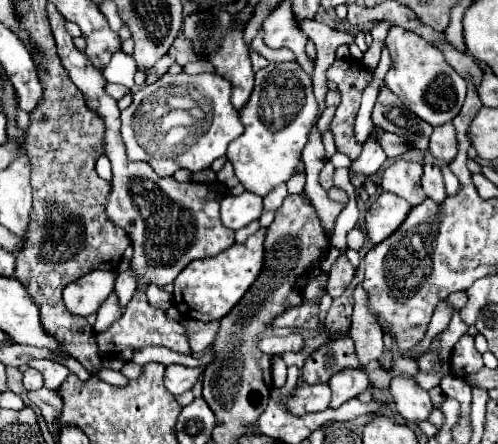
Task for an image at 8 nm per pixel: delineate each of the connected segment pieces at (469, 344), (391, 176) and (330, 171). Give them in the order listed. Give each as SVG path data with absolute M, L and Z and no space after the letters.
M468 332L462 334L452 350L452 374L466 380L474 376L482 366L482 354L474 346L474 336L470 336Z
M398 158L394 164L390 164L384 174L382 174L382 190L384 192L392 192L392 194L398 194L402 196L406 202L410 204L418 204L426 198L424 190L416 184L422 176L422 166L416 164L416 162L410 162L410 160L402 160Z
M326 162L326 166L320 172L320 184L324 190L334 188L334 166L330 162Z

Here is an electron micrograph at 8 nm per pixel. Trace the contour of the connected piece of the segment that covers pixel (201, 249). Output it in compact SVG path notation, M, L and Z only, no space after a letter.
M48 4L46 10L62 66L68 70L72 82L82 90L82 94L86 94L88 108L94 108L106 122L104 154L112 162L112 188L106 198L106 214L110 222L126 230L132 240L134 256L130 260L130 270L136 274L138 284L146 282L164 288L166 284L172 284L178 272L192 260L220 254L234 244L234 232L222 226L218 212L218 204L228 194L228 190L220 182L192 184L178 182L174 176L160 178L146 162L130 162L120 138L120 108L116 106L116 100L104 92L106 80L102 72L98 72L86 54L74 46L72 36L64 26L66 18L58 12L58 8Z

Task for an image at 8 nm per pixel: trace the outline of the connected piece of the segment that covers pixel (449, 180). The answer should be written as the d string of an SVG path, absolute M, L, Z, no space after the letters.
M444 164L442 166L442 176L444 176L444 184L446 184L446 194L448 196L456 196L460 192L460 182L458 178L450 172L450 168Z

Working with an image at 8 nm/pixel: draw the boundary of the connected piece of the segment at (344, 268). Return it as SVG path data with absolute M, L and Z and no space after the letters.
M344 254L338 256L338 260L332 264L326 292L331 297L342 296L346 292L346 288L352 284L354 276L356 276L356 268L350 264L350 260L346 260Z

